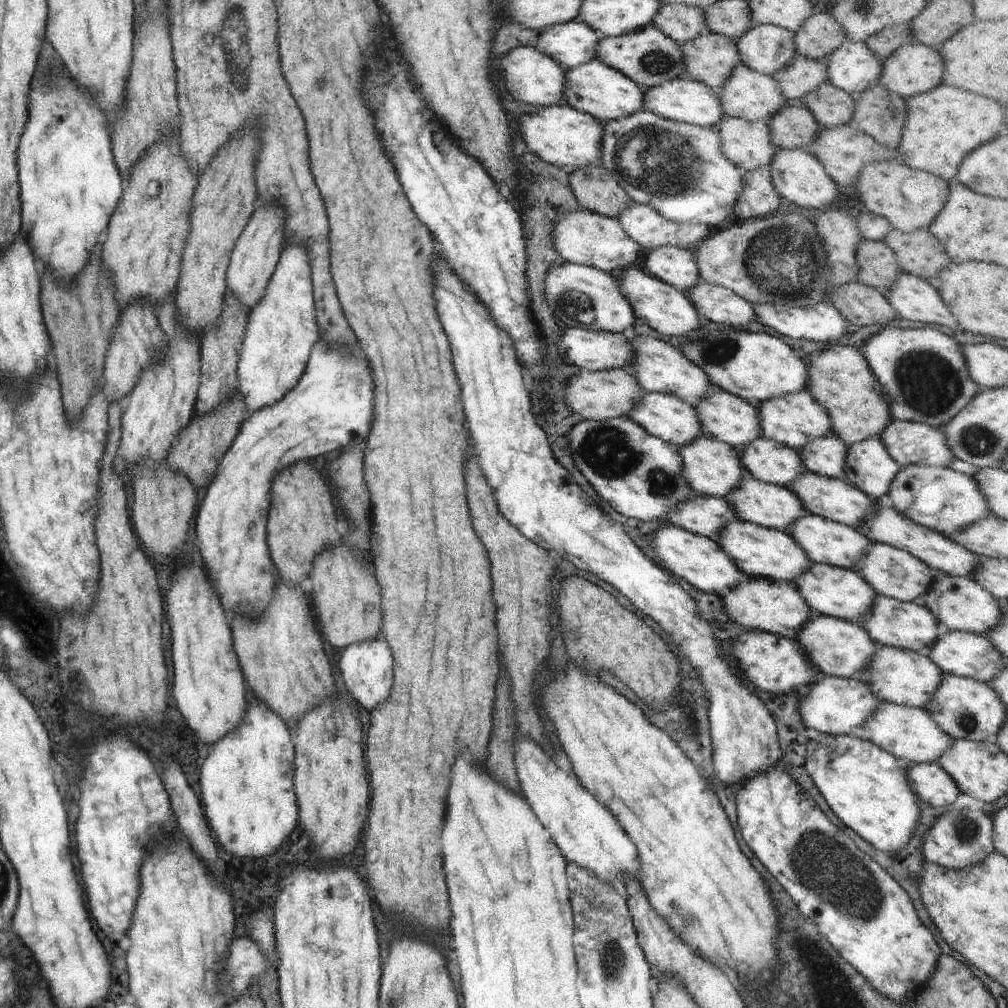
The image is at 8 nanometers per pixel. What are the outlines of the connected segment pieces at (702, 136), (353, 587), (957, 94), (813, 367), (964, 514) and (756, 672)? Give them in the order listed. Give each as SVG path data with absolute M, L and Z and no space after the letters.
M644 109L637 110L636 112L630 113L628 116L622 118L612 119L605 121L603 124L603 137L601 142L600 151L600 164L615 177L620 183L622 188L631 196L633 202L640 204L647 204L650 208L653 208L659 215L662 215L666 220L680 223L696 223L708 226L720 227L720 224L733 216L733 208L736 201L739 200L739 194L742 190L742 179L743 175L737 166L734 166L724 155L721 147L721 140L718 136L717 130L712 127L699 127L688 123L679 123L676 120L670 120L657 114L651 113Z
M344 544L327 547L317 554L313 570L309 574L312 580L315 611L320 620L320 634L338 651L342 652L354 643L375 641L382 626L380 610L380 588L372 572L350 552Z
M944 83L905 99L905 103L907 115L896 159L910 168L929 172L947 181L956 180L959 166L967 154L1002 132L1004 108L996 100Z
M836 342L823 351L814 351L804 357L807 370L807 388L810 396L829 414L831 430L847 445L870 437L878 437L892 420L890 400L884 394L878 379L870 370L863 354L850 346Z
M924 465L901 467L890 483L887 495L892 500L896 512L944 536L953 535L965 526L984 519L990 513L986 499L972 476L949 467Z
M746 631L740 633L738 638L734 641L733 653L738 659L746 678L750 680L756 688L760 688L760 690L770 692L771 694L788 694L791 690L798 690L805 695L807 693L805 689L808 688L809 684L821 679L822 676L819 670L809 660L798 641L790 640L789 638L784 638L771 632Z

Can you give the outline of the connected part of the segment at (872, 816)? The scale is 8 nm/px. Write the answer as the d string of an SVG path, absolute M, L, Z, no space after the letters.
M820 734L806 745L803 763L809 777L826 799L832 812L867 843L884 852L896 852L907 845L918 827L921 802L911 790L906 768L912 763L900 762L859 735Z

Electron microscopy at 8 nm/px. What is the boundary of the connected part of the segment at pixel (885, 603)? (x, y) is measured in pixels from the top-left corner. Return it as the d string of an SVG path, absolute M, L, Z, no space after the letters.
M880 596L874 599L870 608L863 614L860 626L876 644L891 646L909 651L927 652L938 638L939 622L932 611L915 601L900 602L890 597Z

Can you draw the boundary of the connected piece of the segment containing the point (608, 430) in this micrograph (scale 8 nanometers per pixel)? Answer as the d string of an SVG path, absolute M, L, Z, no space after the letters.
M624 416L595 421L582 419L567 434L574 464L596 494L620 514L650 522L663 518L690 496L698 495L682 474L683 462L677 449Z

